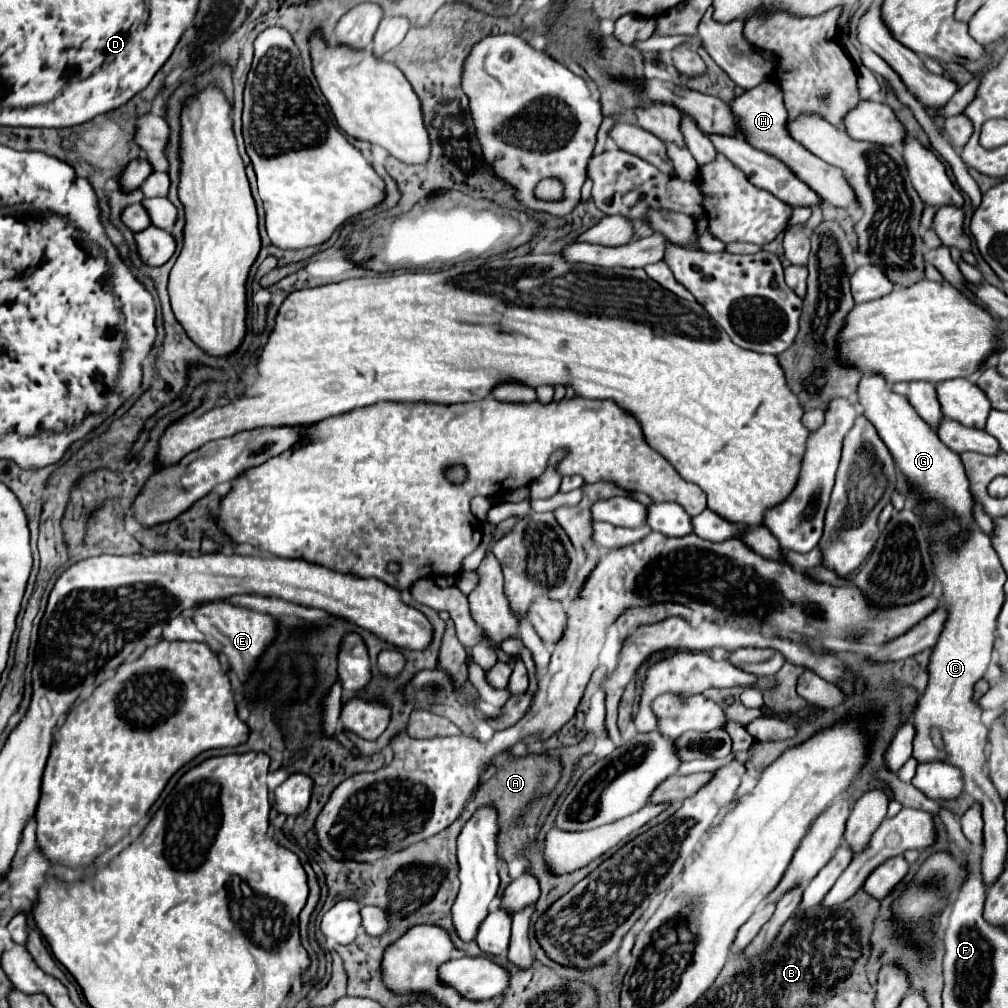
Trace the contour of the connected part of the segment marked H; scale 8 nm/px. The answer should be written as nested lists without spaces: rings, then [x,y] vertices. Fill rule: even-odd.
[[[765,81],[749,91],[745,91],[743,95],[739,95],[737,99],[733,99],[729,103],[731,113],[735,115],[735,129],[737,129],[737,137],[745,139],[749,145],[753,145],[759,151],[765,151],[773,157],[777,157],[779,161],[783,161],[803,183],[807,183],[823,201],[837,205],[837,207],[847,207],[849,203],[855,203],[855,195],[853,189],[847,185],[847,181],[843,179],[841,171],[823,163],[821,159],[817,159],[813,153],[809,153],[801,143],[797,143],[791,133],[787,131],[787,111],[783,107],[783,95],[781,89],[777,87],[775,81]]]

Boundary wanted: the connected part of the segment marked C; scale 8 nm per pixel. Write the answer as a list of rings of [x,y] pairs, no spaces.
[[[947,525],[939,527],[933,535],[931,555],[935,563],[937,579],[943,587],[945,607],[949,611],[947,625],[939,637],[931,653],[929,663],[929,685],[925,695],[919,699],[919,707],[915,711],[915,727],[917,735],[913,741],[913,757],[917,761],[947,761],[955,765],[965,775],[967,793],[973,795],[977,803],[983,807],[983,853],[981,853],[981,877],[987,887],[999,879],[999,871],[1003,871],[1003,863],[1007,859],[1007,835],[1005,835],[1005,803],[997,795],[987,771],[983,769],[985,745],[987,745],[987,727],[981,723],[981,709],[971,699],[973,685],[985,675],[991,657],[993,657],[993,641],[997,629],[997,615],[1001,611],[1003,583],[1007,579],[1003,565],[999,563],[999,555],[991,545],[987,533],[983,533],[977,525],[969,529],[967,541],[959,547],[959,551],[951,551],[947,545]]]

